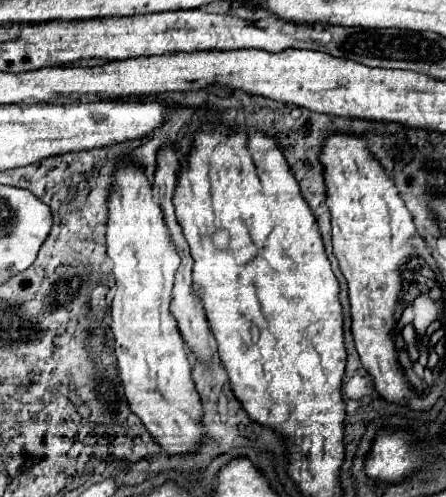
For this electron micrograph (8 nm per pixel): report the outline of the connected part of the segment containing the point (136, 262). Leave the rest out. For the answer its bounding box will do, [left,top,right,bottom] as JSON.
[107,160,205,454]

